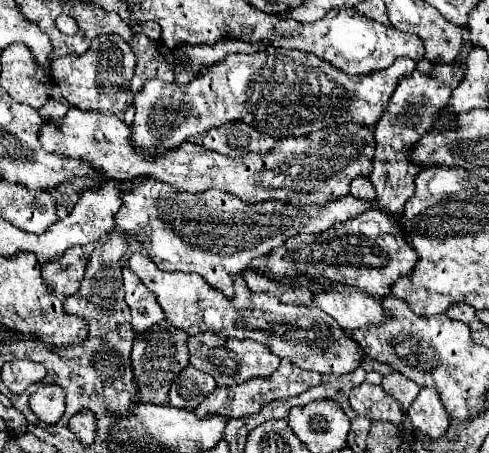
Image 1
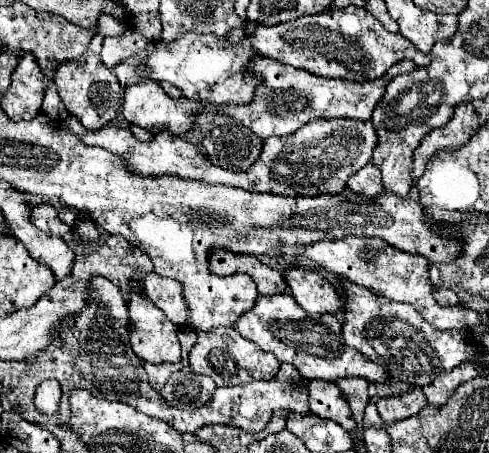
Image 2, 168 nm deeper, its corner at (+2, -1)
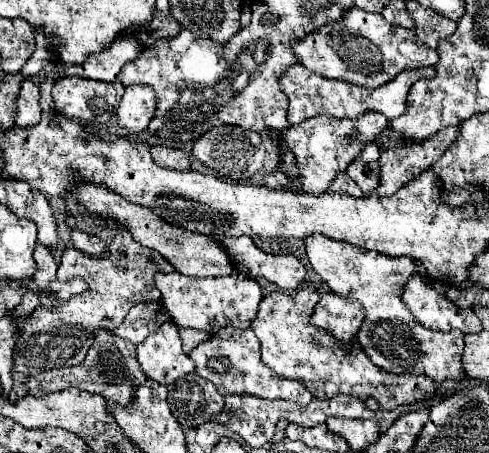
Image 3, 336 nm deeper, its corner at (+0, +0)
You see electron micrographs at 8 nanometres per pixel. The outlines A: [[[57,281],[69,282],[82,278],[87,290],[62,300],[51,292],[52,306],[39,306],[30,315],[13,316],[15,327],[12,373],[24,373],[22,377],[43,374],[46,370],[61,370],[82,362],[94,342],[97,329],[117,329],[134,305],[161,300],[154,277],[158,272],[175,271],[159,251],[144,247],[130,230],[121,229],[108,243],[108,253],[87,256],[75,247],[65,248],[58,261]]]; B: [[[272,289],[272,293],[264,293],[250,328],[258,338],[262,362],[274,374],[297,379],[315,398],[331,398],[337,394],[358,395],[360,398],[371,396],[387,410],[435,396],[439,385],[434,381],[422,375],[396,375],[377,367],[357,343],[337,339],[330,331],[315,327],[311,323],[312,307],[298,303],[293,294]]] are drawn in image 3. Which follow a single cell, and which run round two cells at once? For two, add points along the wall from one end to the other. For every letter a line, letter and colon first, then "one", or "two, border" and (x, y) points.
A: one
B: one

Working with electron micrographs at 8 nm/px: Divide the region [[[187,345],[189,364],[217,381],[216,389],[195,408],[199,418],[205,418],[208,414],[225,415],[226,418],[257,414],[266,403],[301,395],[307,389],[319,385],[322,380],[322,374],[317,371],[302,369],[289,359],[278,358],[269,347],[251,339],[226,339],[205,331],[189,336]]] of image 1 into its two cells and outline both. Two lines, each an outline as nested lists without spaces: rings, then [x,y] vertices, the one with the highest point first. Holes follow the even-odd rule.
[[[205,331],[189,336],[189,364],[203,373],[213,376],[217,386],[242,384],[256,377],[266,377],[278,369],[281,358],[269,347],[251,339],[226,339],[213,332]]]
[[[281,358],[278,369],[266,377],[256,377],[238,385],[216,386],[198,408],[195,408],[195,414],[199,415],[199,418],[205,418],[208,414],[225,415],[226,418],[242,418],[257,414],[266,403],[301,395],[307,389],[319,385],[321,380],[322,374],[317,371],[302,369],[289,359]]]

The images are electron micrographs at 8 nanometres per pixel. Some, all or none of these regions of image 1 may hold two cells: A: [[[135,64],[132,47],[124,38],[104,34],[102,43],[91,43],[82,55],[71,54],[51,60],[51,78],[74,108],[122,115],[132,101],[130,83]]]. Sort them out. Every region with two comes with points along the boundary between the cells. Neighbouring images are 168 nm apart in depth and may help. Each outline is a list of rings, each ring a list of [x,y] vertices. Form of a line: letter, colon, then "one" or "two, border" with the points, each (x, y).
A: one

